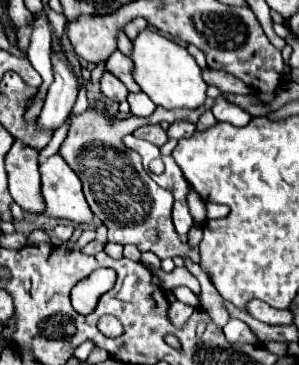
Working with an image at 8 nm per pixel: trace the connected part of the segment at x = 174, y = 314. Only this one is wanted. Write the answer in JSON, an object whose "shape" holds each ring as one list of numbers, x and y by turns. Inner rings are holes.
{"shape":[[175,301,175,303,171,303,167,315,169,315,169,321,171,321,175,327,183,327,185,321,191,317,193,311,195,311,193,307,189,307,189,305,181,303,181,301]]}

